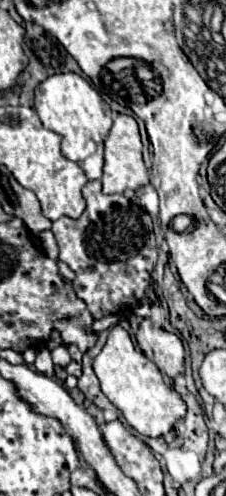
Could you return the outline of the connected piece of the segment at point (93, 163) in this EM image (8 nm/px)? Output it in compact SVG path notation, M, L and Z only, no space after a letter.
M59 73L45 79L35 89L35 109L43 127L63 137L63 155L79 163L89 179L99 179L103 175L103 141L113 125L113 119L111 107L91 87L90 81L77 73Z

